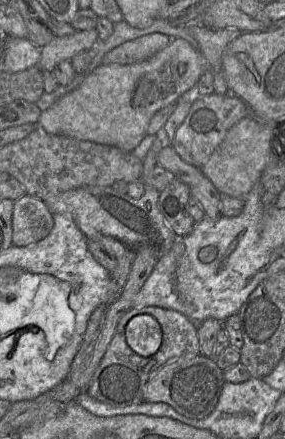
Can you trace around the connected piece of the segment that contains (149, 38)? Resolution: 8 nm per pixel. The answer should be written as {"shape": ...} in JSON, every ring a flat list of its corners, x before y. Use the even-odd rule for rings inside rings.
{"shape":[[158,32,147,34,113,48,104,55,102,64,138,63,164,49,170,42,171,38,168,35]]}

